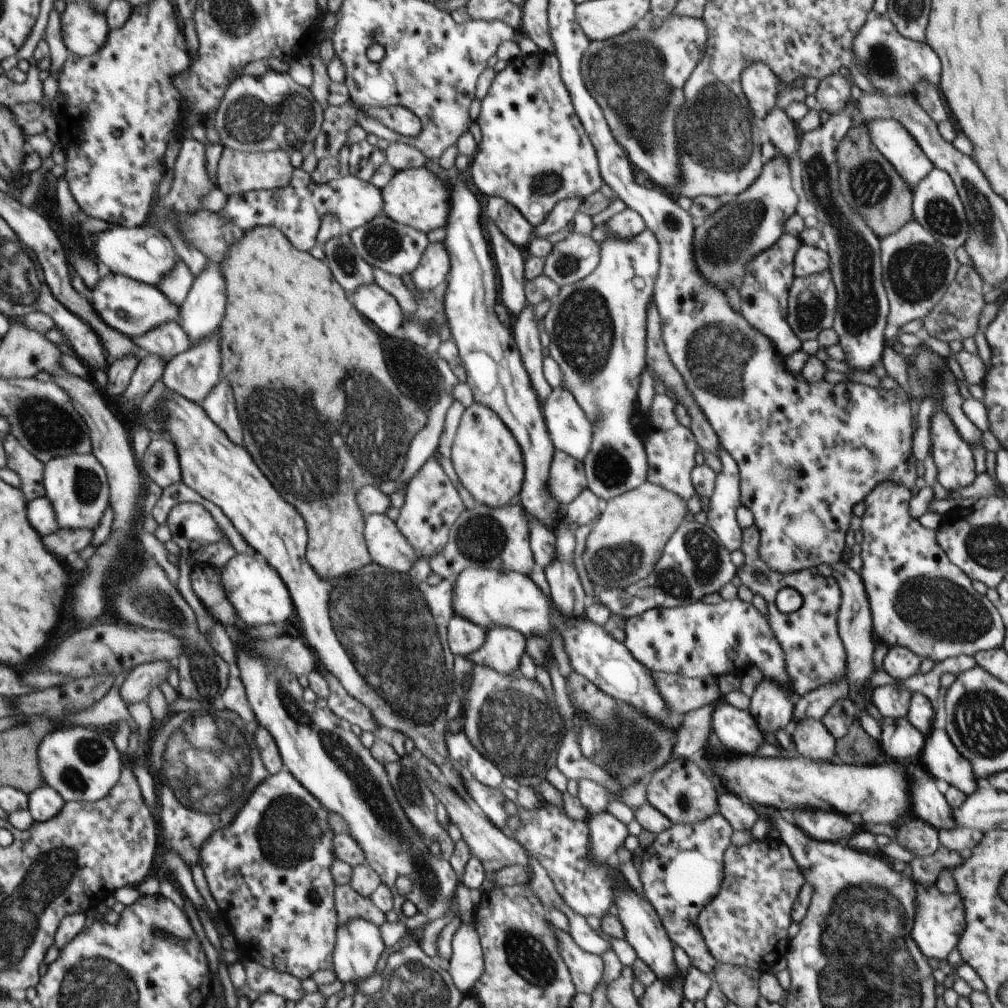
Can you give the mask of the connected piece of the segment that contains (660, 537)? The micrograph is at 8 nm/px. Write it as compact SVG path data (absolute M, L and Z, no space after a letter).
M646 482L631 491L625 492L607 502L606 510L601 512L598 520L593 524L591 533L586 540L586 550L583 560L588 576L596 588L626 588L632 583L646 578L660 560L664 545L685 522L688 514L687 500L675 495L663 486Z

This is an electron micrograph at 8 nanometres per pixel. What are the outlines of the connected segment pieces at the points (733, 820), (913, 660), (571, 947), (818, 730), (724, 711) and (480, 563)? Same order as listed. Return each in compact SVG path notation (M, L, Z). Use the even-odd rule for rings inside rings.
M724 789L717 798L717 812L729 822L733 830L751 829L757 818L752 806L744 804L738 800L738 796Z
M890 647L881 668L887 672L888 677L892 677L898 682L903 682L920 673L921 659L909 648Z
M550 922L549 924L559 944L559 955L570 971L577 992L592 994L598 984L600 984L600 980L603 979L605 964L602 957L584 952L584 950L573 941L568 931L559 929Z
M812 717L800 719L796 723L793 741L797 751L812 760L830 760L836 756L836 739L827 731L822 721Z
M718 703L712 715L712 737L730 750L754 754L764 742L764 735L755 718L728 703Z
M515 501L506 507L492 508L488 505L474 503L474 508L465 509L464 512L451 524L447 543L438 555L428 558L432 572L444 579L453 580L463 570L476 567L492 568L497 571L516 571L528 574L536 566L530 546L530 525L527 512L520 502Z

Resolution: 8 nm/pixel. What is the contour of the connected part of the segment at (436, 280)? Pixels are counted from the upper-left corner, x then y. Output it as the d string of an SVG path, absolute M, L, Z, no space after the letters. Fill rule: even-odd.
M442 242L429 243L412 272L415 289L424 292L436 288L447 280L451 269L451 260L446 245Z

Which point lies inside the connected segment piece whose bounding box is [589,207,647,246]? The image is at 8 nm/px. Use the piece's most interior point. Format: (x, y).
(624, 225)

